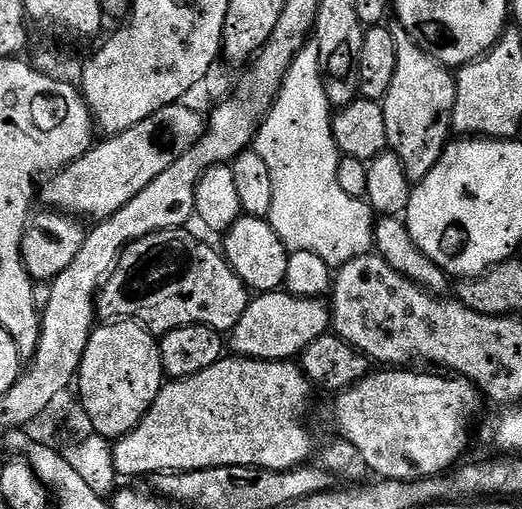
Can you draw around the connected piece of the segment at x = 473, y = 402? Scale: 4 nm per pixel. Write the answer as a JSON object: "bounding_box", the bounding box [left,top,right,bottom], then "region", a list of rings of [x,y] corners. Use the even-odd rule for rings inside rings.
{"bounding_box":[333,369,482,481],"region":[[[417,369],[374,370],[366,375],[363,381],[336,396],[337,404],[333,407],[333,419],[341,430],[340,438],[355,445],[363,461],[367,461],[370,472],[381,479],[411,481],[446,474],[458,462],[456,459],[468,449],[469,426],[472,425],[473,418],[481,407],[482,392],[478,391],[468,379],[446,377],[441,373],[420,375],[413,370]]]}

